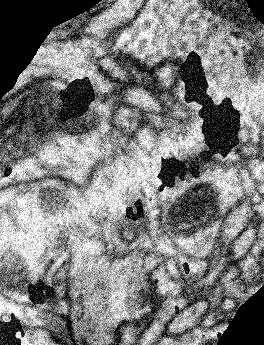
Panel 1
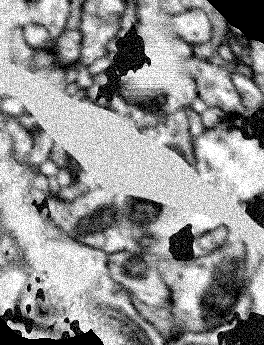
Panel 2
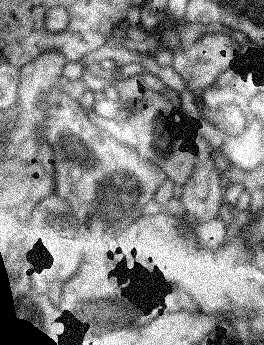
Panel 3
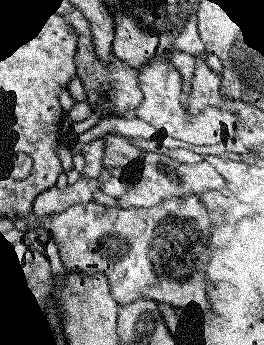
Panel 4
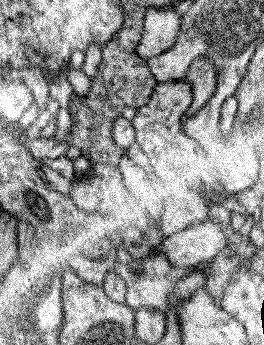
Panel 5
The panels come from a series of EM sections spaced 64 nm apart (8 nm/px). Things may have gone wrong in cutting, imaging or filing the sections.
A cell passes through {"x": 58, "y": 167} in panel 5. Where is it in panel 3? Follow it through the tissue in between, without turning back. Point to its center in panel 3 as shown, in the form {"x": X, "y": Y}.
{"x": 106, "y": 108}

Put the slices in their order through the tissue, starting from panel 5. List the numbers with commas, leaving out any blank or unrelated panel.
5, 4, 3, 2, 1

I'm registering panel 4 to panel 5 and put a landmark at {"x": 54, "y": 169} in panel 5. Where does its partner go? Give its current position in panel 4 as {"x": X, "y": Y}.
{"x": 108, "y": 194}

